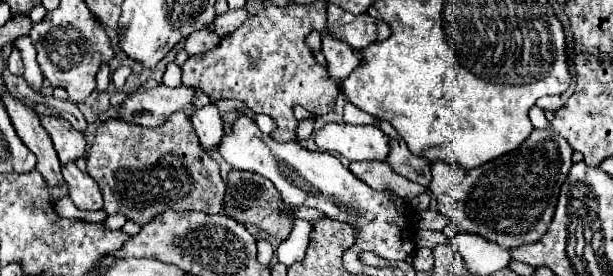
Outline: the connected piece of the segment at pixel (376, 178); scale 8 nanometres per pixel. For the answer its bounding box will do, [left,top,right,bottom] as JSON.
[349,162,425,200]

